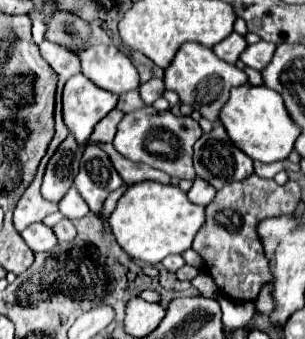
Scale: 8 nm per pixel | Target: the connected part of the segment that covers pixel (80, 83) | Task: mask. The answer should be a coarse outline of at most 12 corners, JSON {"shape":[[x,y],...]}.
{"shape":[[74,75],[64,85],[64,123],[82,145],[118,95]]}

